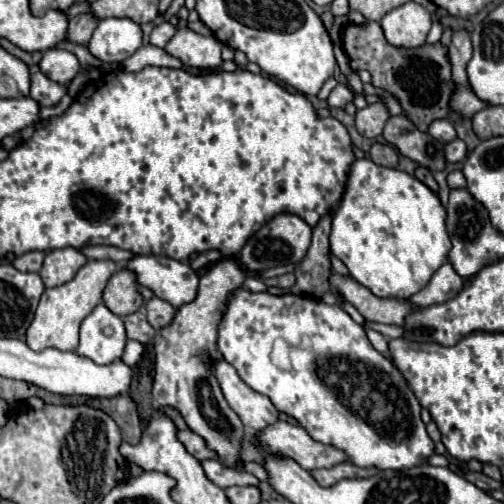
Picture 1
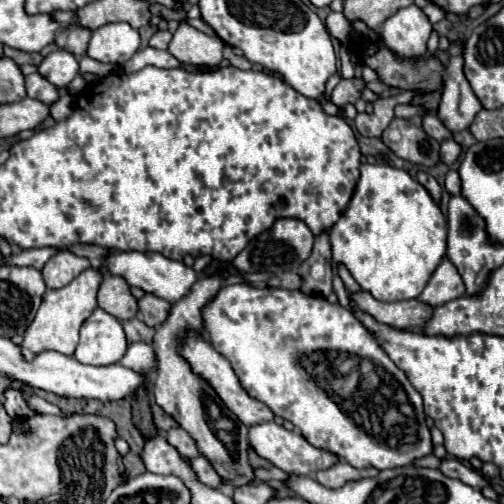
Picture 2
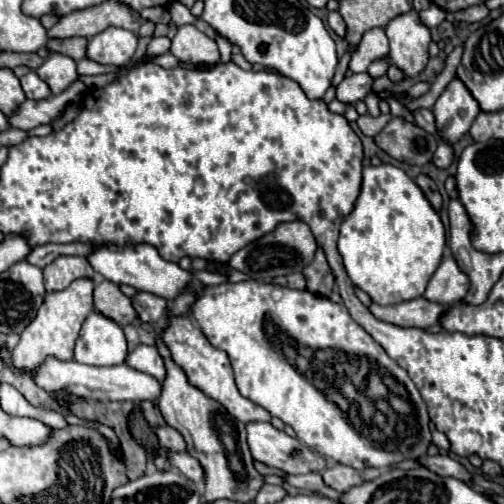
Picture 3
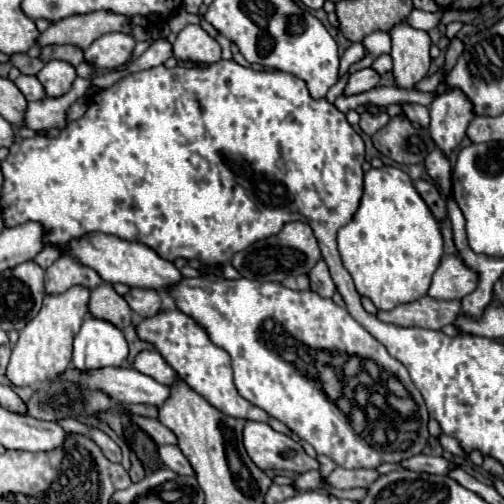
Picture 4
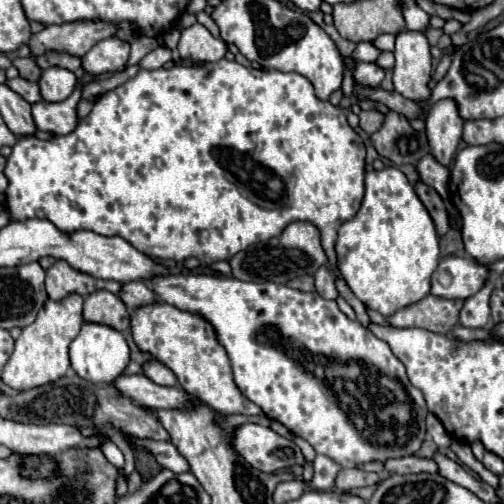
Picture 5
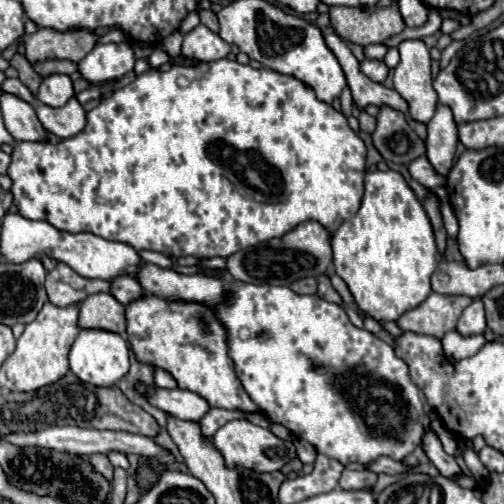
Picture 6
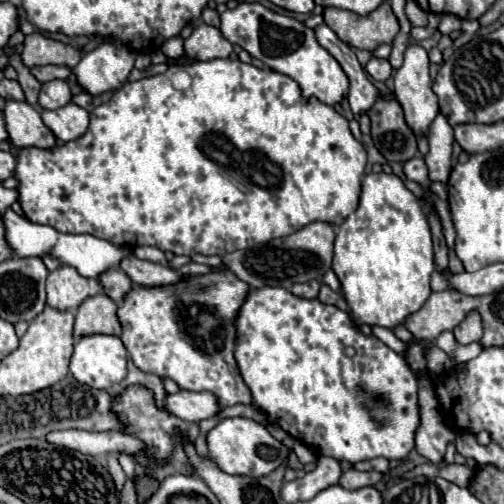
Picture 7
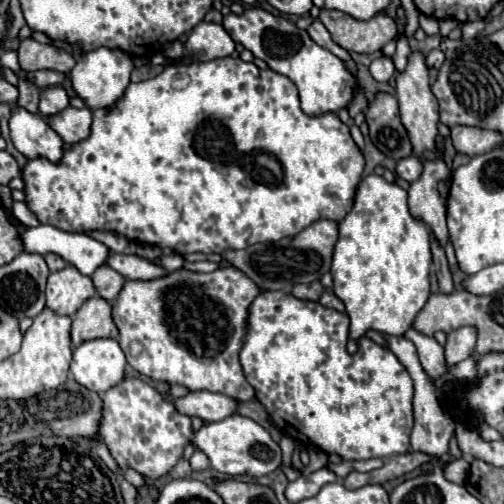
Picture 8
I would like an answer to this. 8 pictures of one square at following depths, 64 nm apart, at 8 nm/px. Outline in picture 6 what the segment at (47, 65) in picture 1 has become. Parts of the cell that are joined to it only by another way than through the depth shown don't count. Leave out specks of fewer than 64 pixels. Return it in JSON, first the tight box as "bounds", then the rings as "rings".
{"bounds":[38,74,74,108],"rings":[[[52,74],[42,80],[38,90],[38,100],[50,108],[64,106],[74,96],[72,80],[64,74]]]}

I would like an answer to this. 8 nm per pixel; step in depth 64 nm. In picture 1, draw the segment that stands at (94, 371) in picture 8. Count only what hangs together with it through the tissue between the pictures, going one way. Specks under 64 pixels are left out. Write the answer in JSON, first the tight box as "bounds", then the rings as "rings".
{"bounds":[78,304,126,364],"rings":[[[98,304],[80,326],[78,356],[88,356],[96,364],[112,364],[120,360],[126,346],[122,320],[104,304]]]}

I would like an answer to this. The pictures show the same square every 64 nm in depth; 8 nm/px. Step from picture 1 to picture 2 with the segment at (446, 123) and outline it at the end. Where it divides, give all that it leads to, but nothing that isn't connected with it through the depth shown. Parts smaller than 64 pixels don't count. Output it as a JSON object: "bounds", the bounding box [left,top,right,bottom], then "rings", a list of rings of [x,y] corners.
{"bounds":[422,116,452,142],"rings":[[[422,116],[422,128],[424,128],[424,132],[428,132],[428,136],[432,136],[438,142],[452,138],[452,134],[442,126],[438,116]]]}

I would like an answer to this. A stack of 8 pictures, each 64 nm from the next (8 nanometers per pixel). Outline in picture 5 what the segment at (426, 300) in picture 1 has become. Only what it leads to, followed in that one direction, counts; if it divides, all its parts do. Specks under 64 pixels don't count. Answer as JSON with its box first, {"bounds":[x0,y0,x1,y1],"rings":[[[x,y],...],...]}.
{"bounds":[430,256,490,298],"rings":[[[446,256],[431,277],[430,293],[442,298],[474,296],[488,282],[490,268],[472,262],[470,256]]]}

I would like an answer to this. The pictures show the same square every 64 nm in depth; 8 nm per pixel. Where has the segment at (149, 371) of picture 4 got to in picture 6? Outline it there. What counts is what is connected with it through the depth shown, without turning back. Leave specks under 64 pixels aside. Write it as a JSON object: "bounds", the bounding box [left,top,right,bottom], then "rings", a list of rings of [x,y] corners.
{"bounds":[156,368,176,390],"rings":[[[156,368],[156,384],[158,384],[160,388],[168,388],[168,390],[174,390],[174,388],[176,388],[176,380],[174,380],[168,372],[158,370],[158,368]]]}

